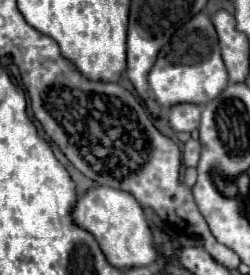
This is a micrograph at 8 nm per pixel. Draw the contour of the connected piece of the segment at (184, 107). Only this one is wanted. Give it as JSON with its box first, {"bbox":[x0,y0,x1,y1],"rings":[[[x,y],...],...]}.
{"bbox":[169,104,201,132],"rings":[[[179,104],[169,110],[169,124],[175,132],[193,132],[199,126],[201,108],[195,104]]]}

